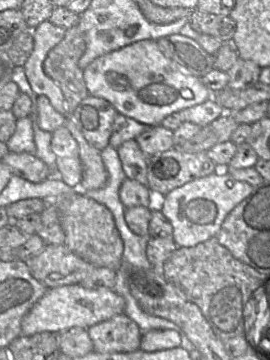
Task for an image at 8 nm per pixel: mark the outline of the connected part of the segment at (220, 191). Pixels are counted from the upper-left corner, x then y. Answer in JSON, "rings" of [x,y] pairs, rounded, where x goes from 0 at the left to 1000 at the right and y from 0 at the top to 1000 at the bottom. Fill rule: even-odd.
{"rings":[[[807,472],[722,497],[578,556],[589,581],[641,628],[641,667],[659,689],[715,686],[800,656],[841,597],[926,544],[937,517],[867,497],[837,472]]]}

